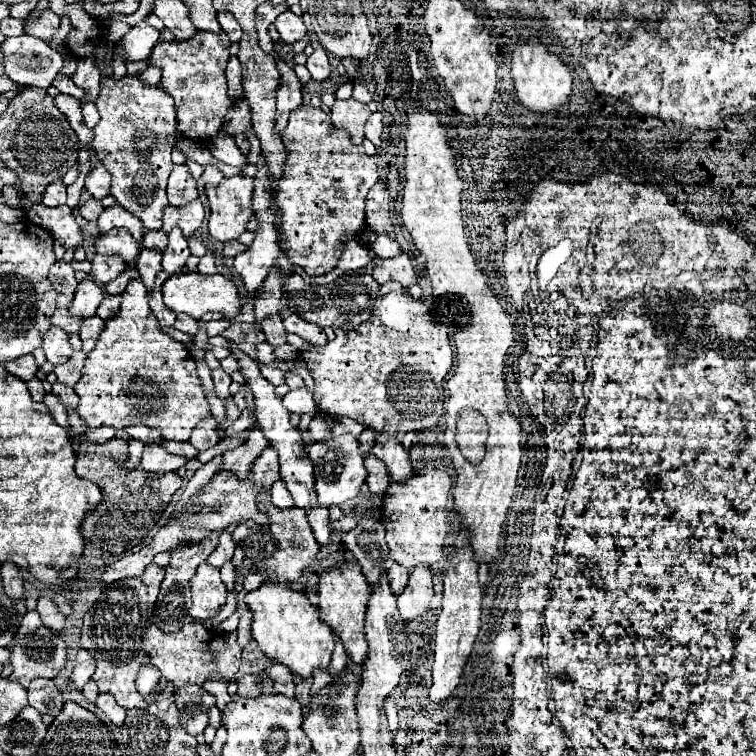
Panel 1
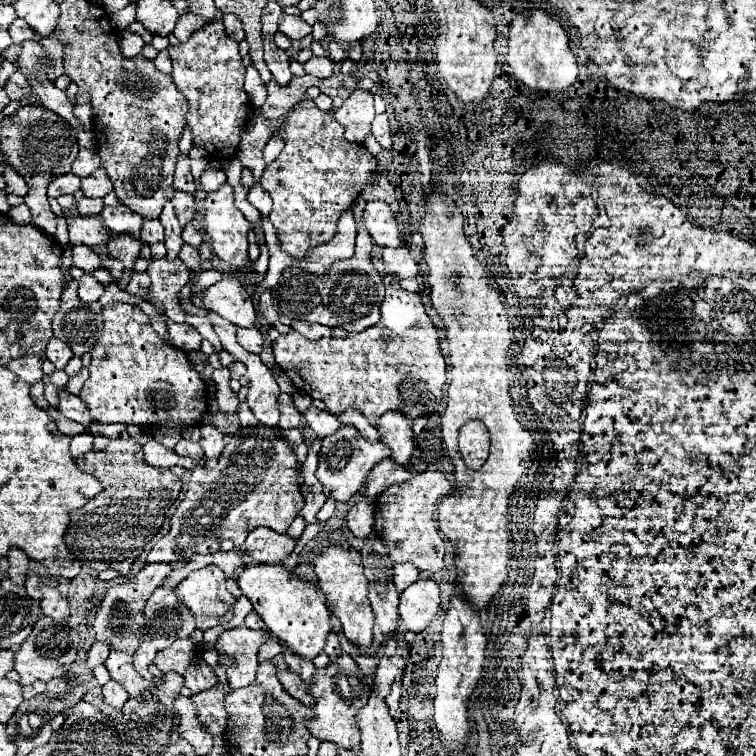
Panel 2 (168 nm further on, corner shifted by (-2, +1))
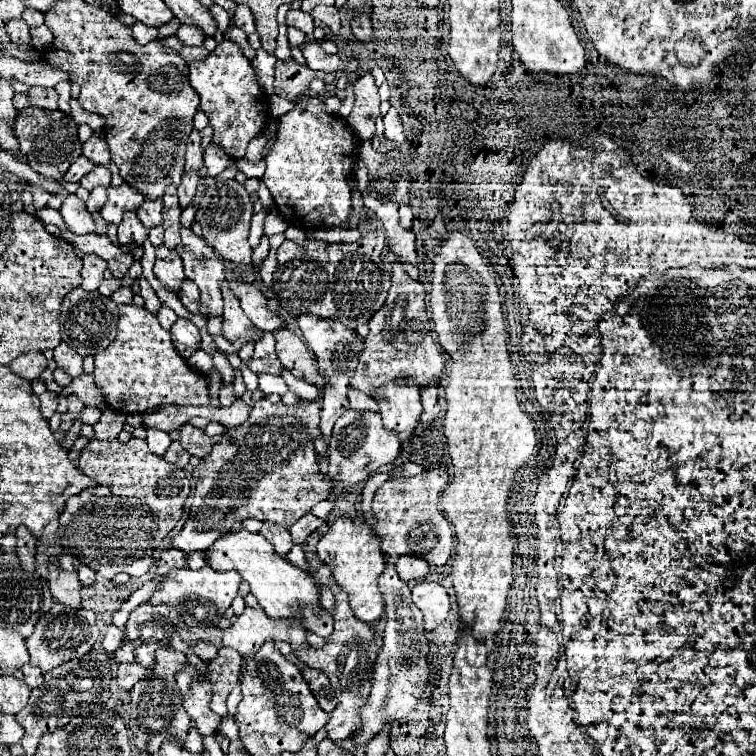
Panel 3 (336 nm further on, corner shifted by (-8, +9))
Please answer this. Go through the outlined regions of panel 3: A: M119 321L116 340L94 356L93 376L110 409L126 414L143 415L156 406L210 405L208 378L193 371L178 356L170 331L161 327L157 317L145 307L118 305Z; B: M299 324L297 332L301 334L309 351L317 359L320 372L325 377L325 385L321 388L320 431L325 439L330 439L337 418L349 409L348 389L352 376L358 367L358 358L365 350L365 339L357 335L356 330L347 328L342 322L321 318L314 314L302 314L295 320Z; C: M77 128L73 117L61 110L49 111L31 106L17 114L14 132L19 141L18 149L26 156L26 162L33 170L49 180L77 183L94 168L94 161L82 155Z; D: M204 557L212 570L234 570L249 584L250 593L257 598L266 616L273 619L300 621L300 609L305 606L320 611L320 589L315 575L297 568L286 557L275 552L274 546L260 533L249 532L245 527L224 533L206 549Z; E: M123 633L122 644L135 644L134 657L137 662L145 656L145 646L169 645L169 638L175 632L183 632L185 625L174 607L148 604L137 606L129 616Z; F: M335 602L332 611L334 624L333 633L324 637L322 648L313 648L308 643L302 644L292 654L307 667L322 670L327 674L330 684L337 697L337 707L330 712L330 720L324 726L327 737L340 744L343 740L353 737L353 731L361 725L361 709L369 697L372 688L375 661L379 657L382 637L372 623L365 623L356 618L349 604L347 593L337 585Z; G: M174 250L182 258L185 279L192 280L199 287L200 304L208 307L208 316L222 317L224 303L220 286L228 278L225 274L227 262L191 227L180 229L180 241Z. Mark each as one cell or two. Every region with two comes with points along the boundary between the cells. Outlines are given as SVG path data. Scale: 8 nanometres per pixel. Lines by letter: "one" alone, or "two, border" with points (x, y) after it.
A: one
B: one
C: two, border (82, 155), (69, 166), (62, 175), (63, 179)
D: one
E: one
F: one
G: one

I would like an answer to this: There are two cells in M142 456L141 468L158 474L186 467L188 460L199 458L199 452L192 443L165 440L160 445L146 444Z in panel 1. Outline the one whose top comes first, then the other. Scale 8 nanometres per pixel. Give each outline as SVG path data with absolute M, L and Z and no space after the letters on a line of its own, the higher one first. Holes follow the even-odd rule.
M165 440L162 443L162 448L165 448L168 453L179 455L180 457L185 457L188 460L199 458L198 449L196 449L195 446L189 442Z
M146 444L141 459L141 468L146 472L169 473L176 472L180 467L186 467L188 459L168 453L162 444Z

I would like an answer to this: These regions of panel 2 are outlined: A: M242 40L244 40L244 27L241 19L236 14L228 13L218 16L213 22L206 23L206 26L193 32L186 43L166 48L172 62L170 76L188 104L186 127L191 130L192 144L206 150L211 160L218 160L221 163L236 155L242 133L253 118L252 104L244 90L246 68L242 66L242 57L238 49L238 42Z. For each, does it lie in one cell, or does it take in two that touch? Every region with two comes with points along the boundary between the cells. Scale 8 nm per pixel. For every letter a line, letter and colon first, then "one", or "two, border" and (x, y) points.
A: two, border (221, 16), (224, 31), (237, 43)

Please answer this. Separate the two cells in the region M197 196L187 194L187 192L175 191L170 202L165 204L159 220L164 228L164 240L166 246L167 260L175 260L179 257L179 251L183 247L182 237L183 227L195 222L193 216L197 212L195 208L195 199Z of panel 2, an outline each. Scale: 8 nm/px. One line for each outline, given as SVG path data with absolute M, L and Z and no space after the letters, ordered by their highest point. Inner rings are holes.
M175 191L175 195L171 197L170 201L173 203L175 215L177 215L181 227L186 227L187 224L195 222L193 216L197 212L197 208L195 208L196 198L197 196L182 191Z
M171 201L163 207L159 220L164 228L164 240L162 242L166 246L166 258L173 261L179 257L179 251L183 247L184 240L182 237L183 227L175 215Z

